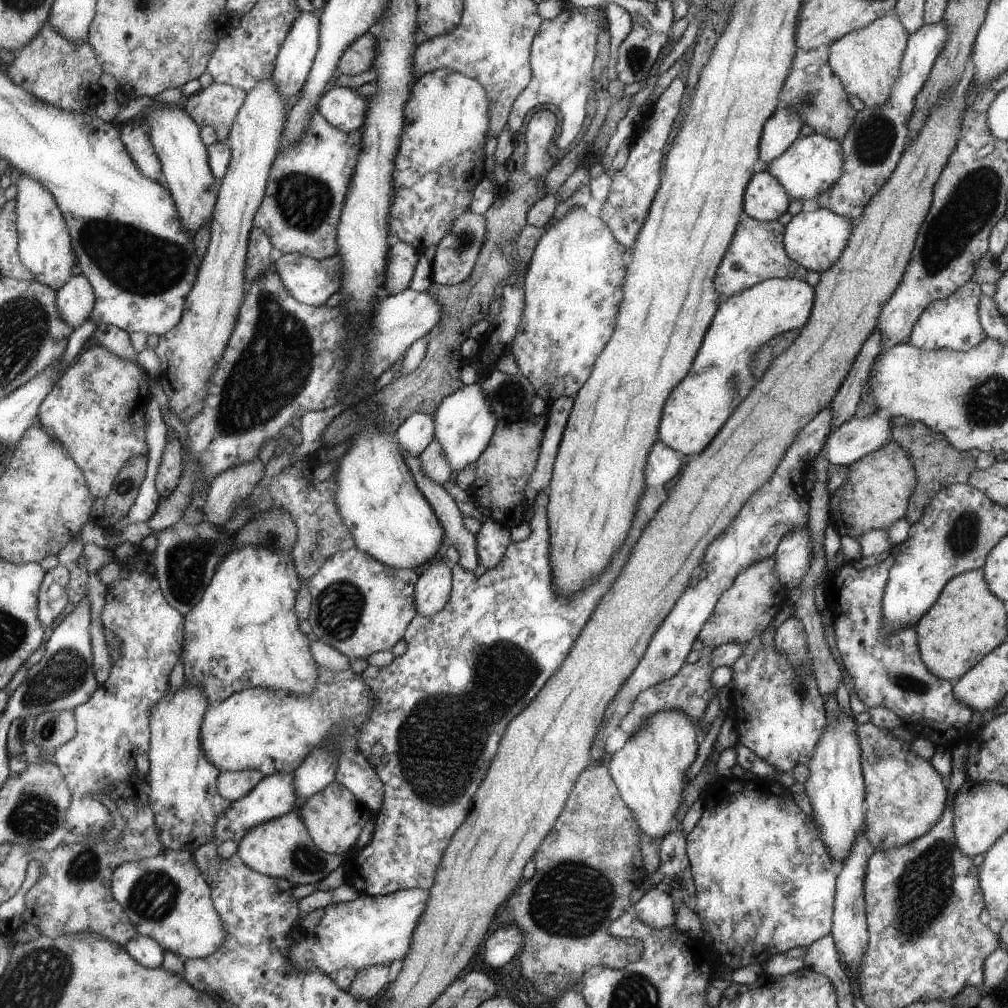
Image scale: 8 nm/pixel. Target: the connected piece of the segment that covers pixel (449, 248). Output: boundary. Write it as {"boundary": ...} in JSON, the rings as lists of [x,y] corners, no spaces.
{"boundary":[[[470,210],[455,220],[455,226],[452,227],[452,230],[435,246],[436,252],[432,263],[433,282],[441,285],[457,285],[470,276],[485,238],[485,225],[484,216]]]}

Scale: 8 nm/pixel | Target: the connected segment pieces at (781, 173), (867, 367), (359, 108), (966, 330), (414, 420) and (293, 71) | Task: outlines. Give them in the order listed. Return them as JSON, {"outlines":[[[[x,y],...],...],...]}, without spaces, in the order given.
{"outlines":[[[[813,132],[809,136],[800,135],[798,140],[778,159],[767,164],[766,171],[775,176],[788,192],[791,200],[802,200],[802,211],[819,206],[816,197],[826,192],[843,176],[844,159],[842,143],[831,137]]],[[[872,334],[866,343],[863,344],[862,351],[851,364],[847,378],[844,379],[838,394],[832,399],[831,407],[835,413],[835,423],[833,430],[842,423],[850,420],[856,414],[856,408],[864,394],[867,378],[871,373],[875,358],[881,353],[881,334]]],[[[331,85],[320,99],[317,111],[342,132],[356,131],[366,123],[368,98],[352,87]]],[[[970,280],[947,299],[938,300],[936,304],[932,304],[932,308],[928,308],[928,312],[920,315],[919,322],[915,324],[908,343],[928,351],[952,349],[966,352],[978,346],[987,337],[978,316],[982,295],[980,284]]],[[[414,413],[409,416],[395,432],[400,446],[406,453],[419,454],[435,439],[435,422],[433,415]]],[[[302,12],[280,47],[271,78],[278,85],[279,92],[291,101],[306,86],[319,50],[320,28],[318,14]]]]}

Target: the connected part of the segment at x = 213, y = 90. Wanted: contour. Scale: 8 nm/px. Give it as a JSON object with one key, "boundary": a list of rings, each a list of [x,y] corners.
{"boundary":[[[212,83],[206,89],[200,89],[195,95],[189,96],[184,104],[184,110],[188,112],[190,116],[200,126],[211,126],[216,129],[218,138],[220,140],[226,140],[228,138],[229,131],[233,125],[236,114],[239,114],[240,108],[242,108],[245,99],[247,98],[247,92],[230,86],[221,85],[220,83]]]}

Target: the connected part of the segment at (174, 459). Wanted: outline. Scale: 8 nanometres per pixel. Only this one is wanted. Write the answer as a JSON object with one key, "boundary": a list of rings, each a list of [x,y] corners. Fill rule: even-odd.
{"boundary":[[[174,434],[175,437],[177,438],[175,440],[175,442],[173,444],[166,444],[165,445],[165,449],[164,449],[164,452],[163,452],[163,455],[162,455],[162,461],[158,467],[158,471],[157,471],[157,477],[155,479],[155,487],[156,487],[156,490],[158,491],[158,494],[161,496],[161,497],[167,497],[167,496],[170,496],[170,494],[172,494],[172,492],[174,492],[174,489],[178,486],[178,483],[180,482],[180,477],[181,477],[181,474],[182,474],[182,471],[183,471],[183,452],[181,451],[181,444],[180,442],[178,441],[178,436],[177,434]]]}

